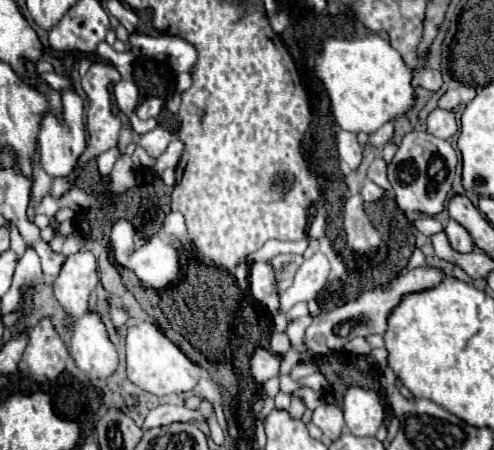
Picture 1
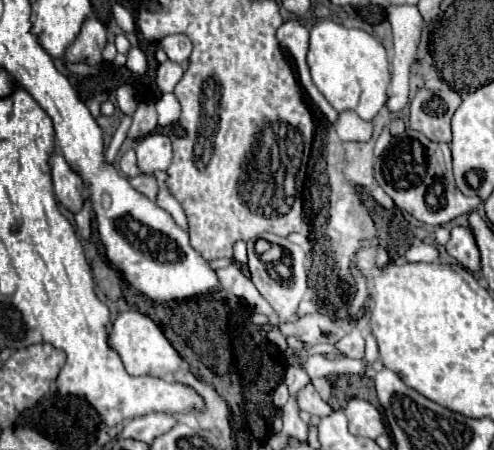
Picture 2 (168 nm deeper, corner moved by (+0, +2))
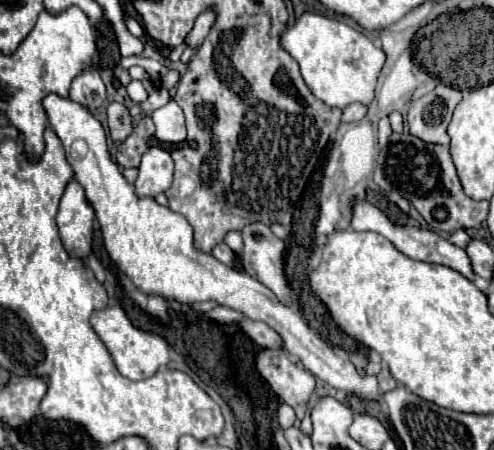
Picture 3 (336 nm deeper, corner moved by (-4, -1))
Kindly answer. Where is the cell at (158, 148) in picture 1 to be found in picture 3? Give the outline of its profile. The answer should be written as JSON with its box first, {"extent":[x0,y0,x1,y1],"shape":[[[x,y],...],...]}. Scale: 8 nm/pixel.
{"extent":[134,146,174,198],"shape":[[[152,146],[142,156],[142,164],[138,170],[138,180],[134,182],[136,196],[154,198],[156,194],[166,192],[170,188],[174,162],[170,158],[170,152],[162,150],[160,146]]]}

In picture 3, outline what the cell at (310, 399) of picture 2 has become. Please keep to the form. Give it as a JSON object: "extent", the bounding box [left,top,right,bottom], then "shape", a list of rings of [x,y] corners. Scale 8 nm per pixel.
{"extent":[256,348,316,414],"shape":[[[262,348],[256,354],[256,370],[286,404],[298,414],[306,412],[316,386],[314,376],[306,368],[292,362],[282,348]]]}

